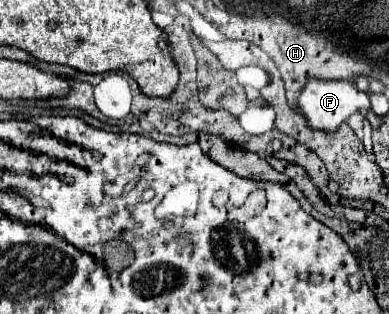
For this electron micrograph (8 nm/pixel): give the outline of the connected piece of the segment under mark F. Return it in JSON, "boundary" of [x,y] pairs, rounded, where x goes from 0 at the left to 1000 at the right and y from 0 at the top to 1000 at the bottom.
{"boundary":[[[794,252],[784,283],[774,290],[763,341],[769,341],[779,379],[789,385],[789,398],[799,411],[856,424],[913,354],[949,354],[954,347],[954,322],[949,322],[949,303],[918,290],[907,258],[820,258],[820,252]]]}

